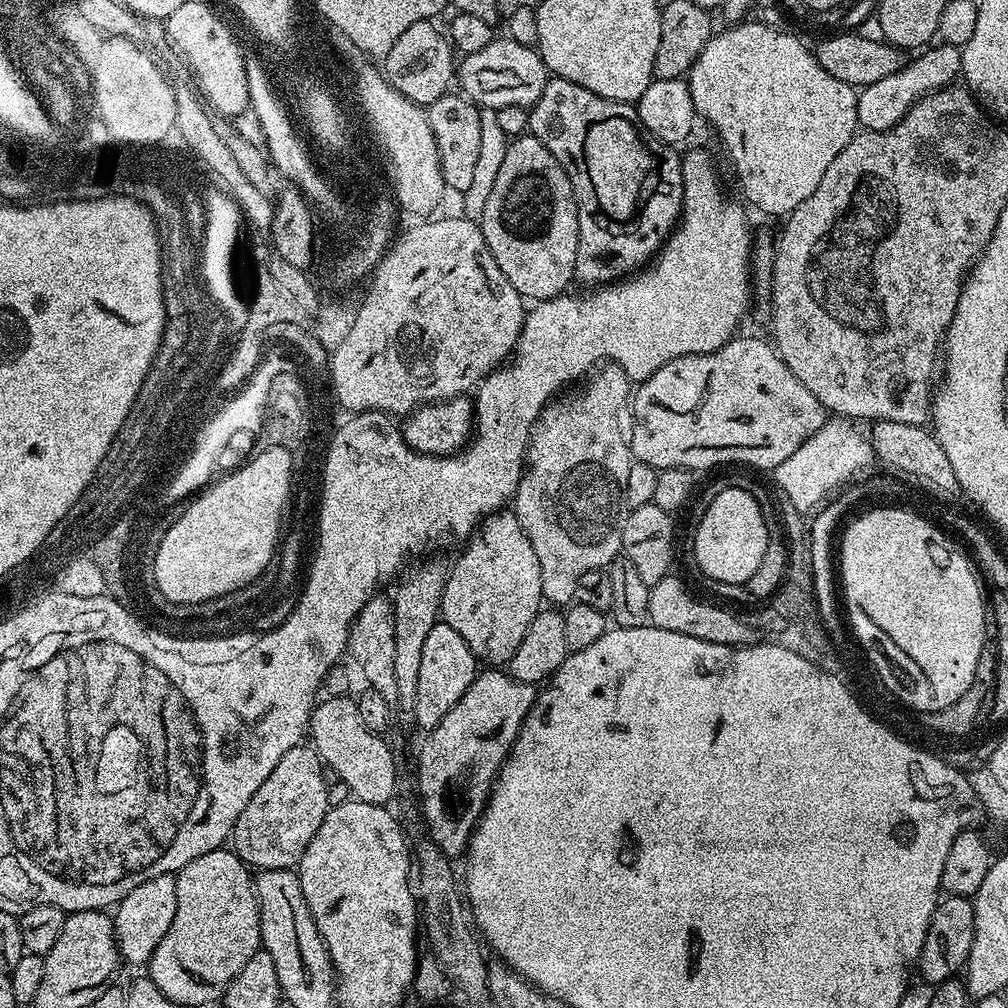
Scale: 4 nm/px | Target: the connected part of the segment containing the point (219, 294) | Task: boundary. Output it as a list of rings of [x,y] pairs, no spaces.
[[[217,191],[210,193],[204,204],[204,282],[208,285],[207,295],[214,301],[215,307],[227,312],[230,326],[239,330],[242,322],[246,322],[249,310],[245,297],[236,294],[238,280],[232,277],[232,259],[236,256],[236,243],[240,240],[240,224],[242,228],[242,208],[228,197],[231,195],[227,191]]]

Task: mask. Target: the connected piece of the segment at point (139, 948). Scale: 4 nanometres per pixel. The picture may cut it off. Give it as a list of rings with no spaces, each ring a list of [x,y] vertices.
[[[149,875],[142,886],[134,886],[126,898],[122,898],[114,908],[116,925],[116,944],[120,948],[121,957],[132,964],[147,965],[158,942],[166,938],[166,930],[170,930],[170,922],[174,922],[174,910],[178,910],[178,890],[176,877]]]

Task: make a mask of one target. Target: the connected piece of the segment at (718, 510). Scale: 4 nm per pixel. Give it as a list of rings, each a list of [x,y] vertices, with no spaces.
[[[724,488],[709,502],[701,518],[692,540],[692,552],[696,555],[697,566],[710,579],[720,584],[744,586],[762,563],[767,545],[768,520],[759,502],[744,488]]]

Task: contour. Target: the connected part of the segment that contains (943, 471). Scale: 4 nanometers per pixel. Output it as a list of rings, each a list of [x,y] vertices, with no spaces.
[[[878,420],[871,425],[870,439],[876,451],[877,461],[885,464],[889,473],[895,474],[905,485],[913,484],[924,492],[929,492],[936,500],[961,499],[960,483],[954,475],[954,466],[950,466],[950,458],[946,458],[946,450],[938,442],[938,438],[927,427],[906,422],[890,422]]]

